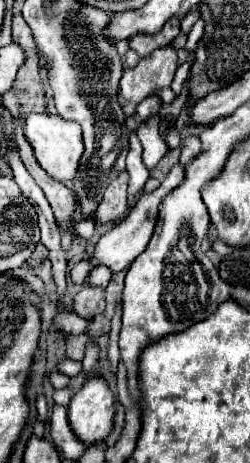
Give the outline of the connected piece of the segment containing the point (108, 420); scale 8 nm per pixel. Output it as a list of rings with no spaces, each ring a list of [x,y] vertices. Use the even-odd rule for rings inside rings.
[[[103,378],[87,380],[83,388],[73,394],[67,408],[71,430],[79,436],[79,440],[83,440],[83,444],[89,446],[107,438],[113,428],[113,416],[113,392]]]

